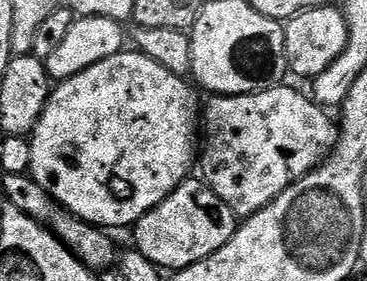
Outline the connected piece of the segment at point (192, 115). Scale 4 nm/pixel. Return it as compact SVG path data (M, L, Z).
M138 50L118 52L113 58L105 58L105 62L97 62L97 66L89 66L89 70L56 83L51 97L47 99L45 110L29 137L31 142L29 175L37 182L37 186L41 186L41 190L48 192L61 207L75 216L80 216L85 222L104 230L123 228L126 224L127 227L134 226L144 214L153 210L153 206L157 206L165 197L173 194L173 190L177 190L177 186L192 175L191 167L194 164L196 167L197 137L201 132L201 100L199 104L198 98L195 97L196 89L194 87L191 89L187 83L188 81L184 77L169 74L169 70L165 70L165 66L157 66L157 62L153 62L153 58L145 58Z

